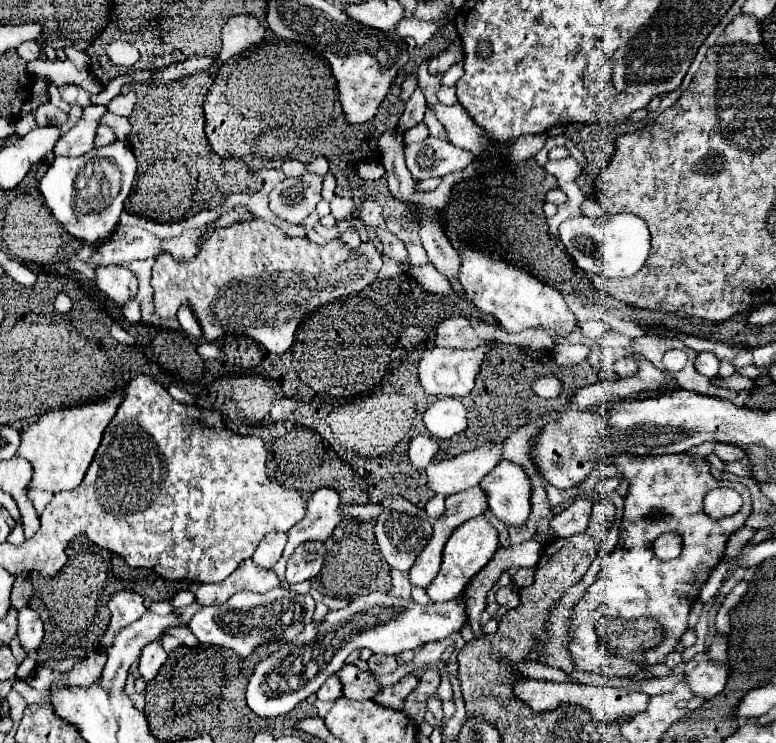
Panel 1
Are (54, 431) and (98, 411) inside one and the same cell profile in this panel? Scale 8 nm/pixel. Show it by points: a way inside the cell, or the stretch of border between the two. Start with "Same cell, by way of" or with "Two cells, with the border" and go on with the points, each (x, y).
Same cell, by way of (79, 428)

